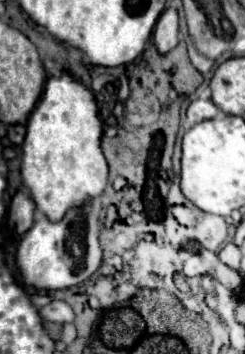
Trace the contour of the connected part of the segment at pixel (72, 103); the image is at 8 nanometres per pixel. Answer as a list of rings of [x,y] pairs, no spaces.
[[[62,72],[60,78],[48,78],[44,94],[28,120],[26,140],[22,144],[22,182],[30,198],[46,218],[60,222],[70,206],[94,202],[108,184],[108,166],[100,150],[102,122],[92,92]]]

